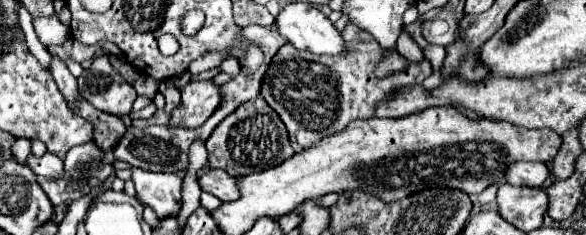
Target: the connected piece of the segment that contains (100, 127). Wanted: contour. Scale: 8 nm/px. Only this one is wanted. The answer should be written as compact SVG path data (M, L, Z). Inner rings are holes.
M77 100L75 106L71 106L71 110L95 126L93 140L103 150L113 150L117 140L121 140L121 134L125 134L125 124L117 116L99 112L93 106L89 106L89 102L85 102L85 100Z

